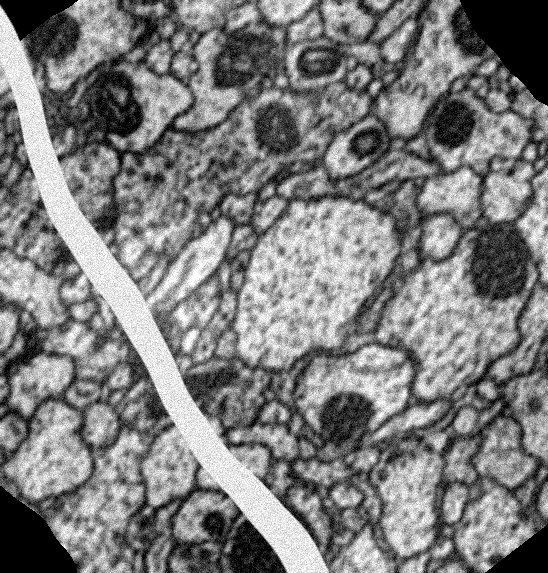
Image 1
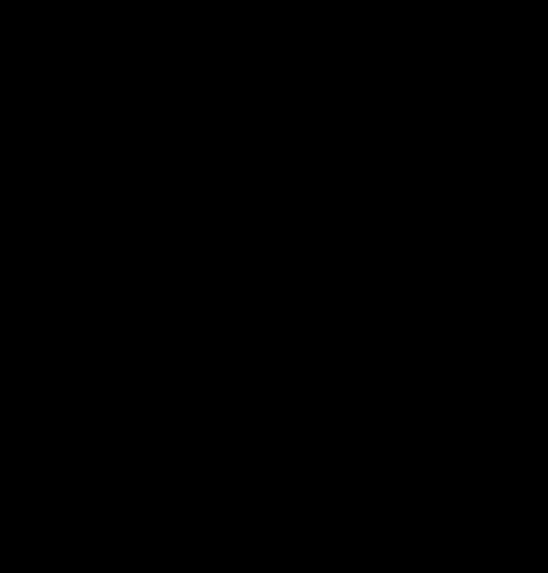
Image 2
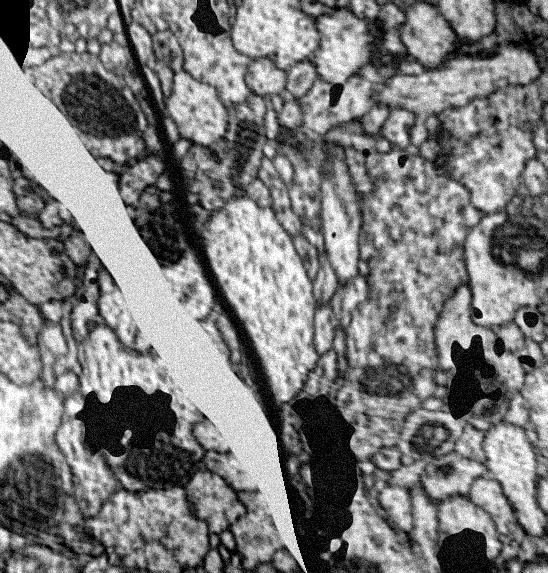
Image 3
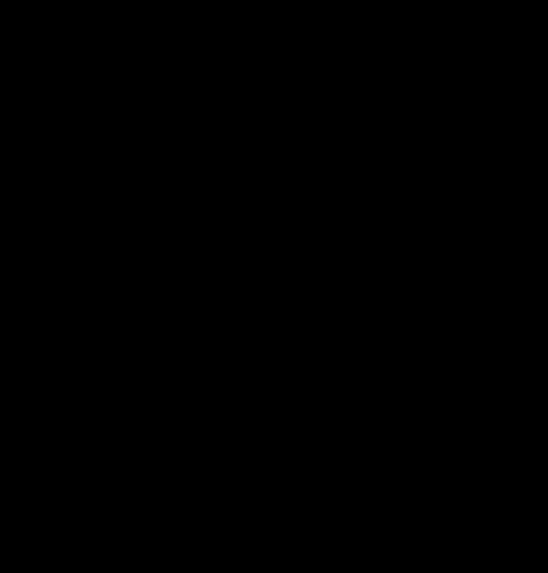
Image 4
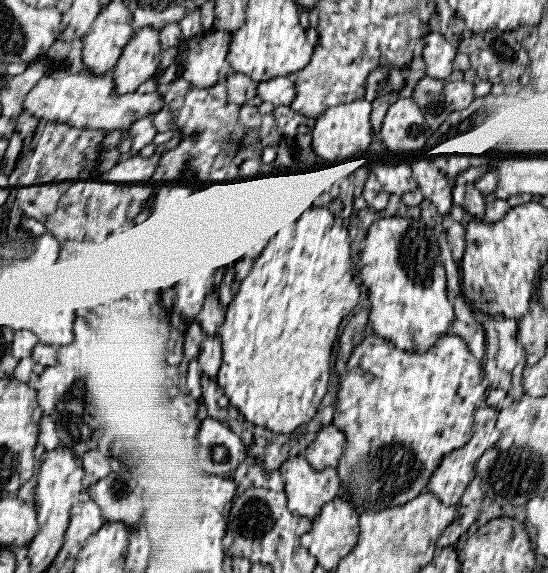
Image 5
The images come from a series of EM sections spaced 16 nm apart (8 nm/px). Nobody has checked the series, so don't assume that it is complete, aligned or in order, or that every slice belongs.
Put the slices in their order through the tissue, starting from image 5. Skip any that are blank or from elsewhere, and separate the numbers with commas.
5, 3, 1

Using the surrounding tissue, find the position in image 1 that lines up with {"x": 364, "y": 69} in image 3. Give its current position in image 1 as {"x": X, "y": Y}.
{"x": 48, "y": 350}

